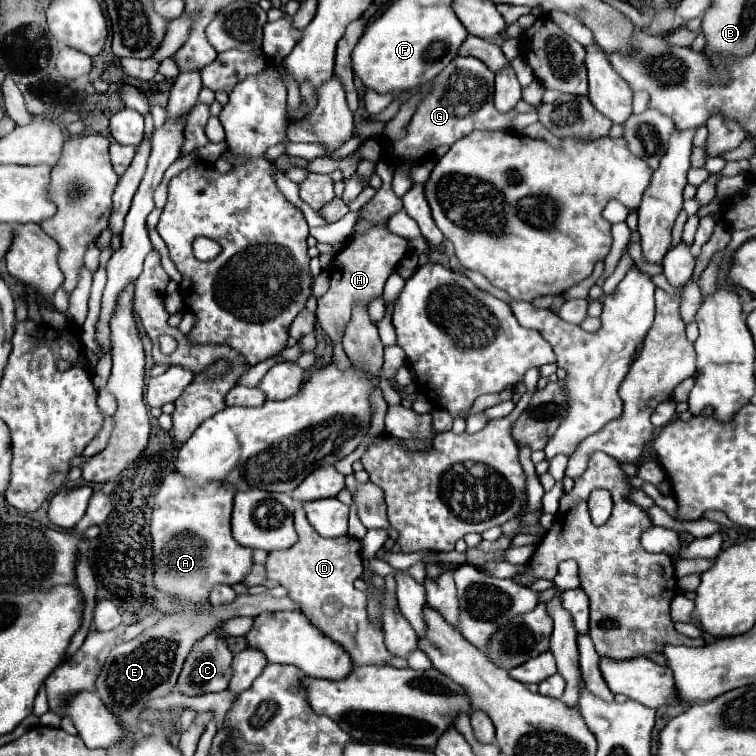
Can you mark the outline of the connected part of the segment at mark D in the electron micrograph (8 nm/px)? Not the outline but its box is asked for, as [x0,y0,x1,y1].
[265,507,395,665]

